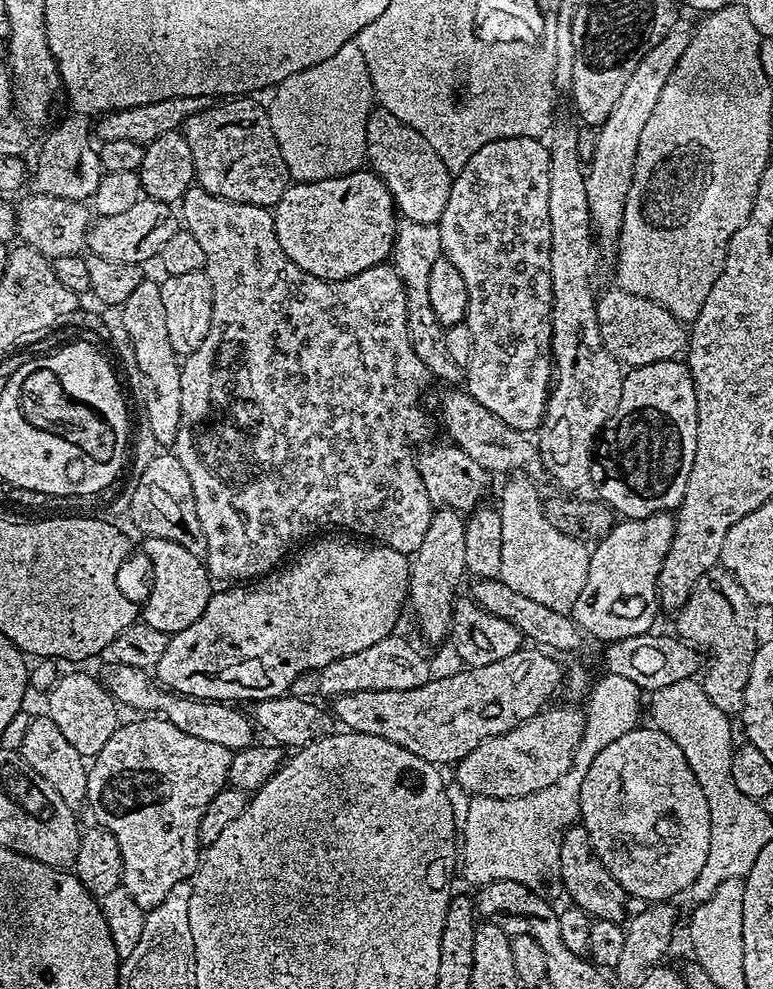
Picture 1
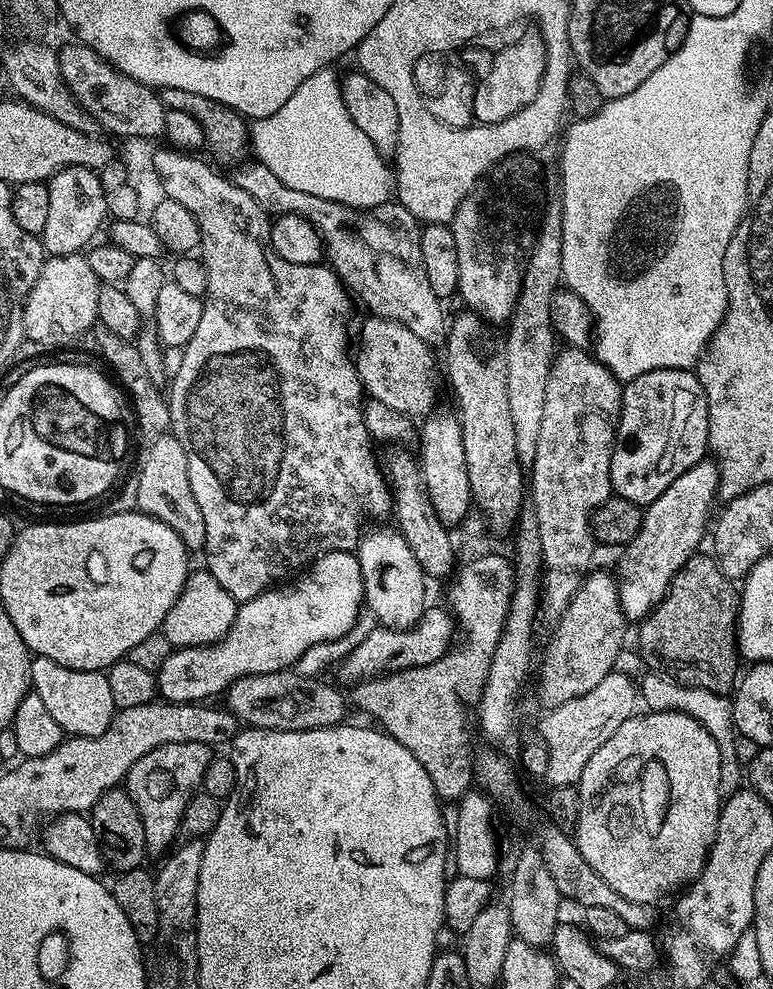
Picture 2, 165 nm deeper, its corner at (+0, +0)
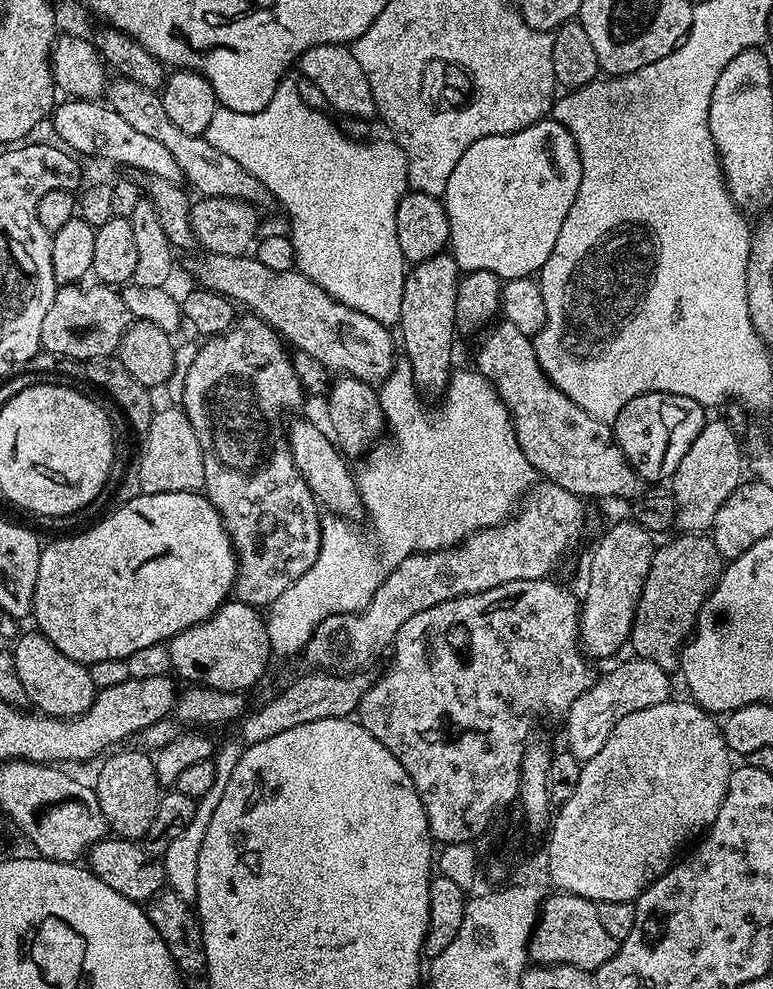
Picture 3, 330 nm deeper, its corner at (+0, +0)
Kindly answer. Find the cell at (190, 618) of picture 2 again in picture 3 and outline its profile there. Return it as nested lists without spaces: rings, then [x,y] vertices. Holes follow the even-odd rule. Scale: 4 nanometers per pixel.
[[[229,598],[210,618],[182,630],[167,641],[172,672],[181,681],[214,690],[245,693],[264,676],[268,659],[274,653],[270,646],[268,621],[251,604]]]

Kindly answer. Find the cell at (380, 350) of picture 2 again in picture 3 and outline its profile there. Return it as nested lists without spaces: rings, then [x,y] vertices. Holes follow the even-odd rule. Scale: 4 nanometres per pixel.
[[[207,250],[201,251],[199,254],[201,256],[194,257],[188,264],[188,272],[196,279],[195,283],[199,287],[218,292],[237,305],[245,304],[248,307],[245,309],[249,313],[265,320],[293,349],[305,351],[306,354],[310,354],[311,358],[318,359],[330,373],[347,374],[376,386],[384,381],[396,367],[398,344],[394,336],[394,341],[392,341],[392,336],[388,333],[391,332],[389,325],[378,322],[350,306],[338,302],[330,294],[326,294],[326,290],[322,290],[322,286],[318,286],[310,278],[306,278],[300,271],[269,270],[267,266],[262,266],[262,262],[258,262],[255,255],[252,254],[227,256],[226,254],[214,254]]]

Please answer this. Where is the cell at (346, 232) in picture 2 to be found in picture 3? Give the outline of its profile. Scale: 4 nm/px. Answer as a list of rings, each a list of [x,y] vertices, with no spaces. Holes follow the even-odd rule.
[[[116,78],[107,85],[106,103],[115,112],[122,114],[122,118],[126,118],[126,122],[130,122],[134,130],[147,134],[149,138],[158,138],[158,142],[162,142],[162,146],[166,146],[166,150],[174,154],[174,160],[178,162],[183,179],[189,180],[197,188],[200,196],[225,196],[231,200],[242,200],[245,204],[257,206],[263,206],[270,200],[268,187],[258,182],[254,174],[242,170],[242,166],[238,166],[234,158],[222,154],[218,146],[210,146],[210,142],[203,136],[191,136],[183,130],[178,130],[178,126],[170,122],[166,106],[162,106],[159,91],[138,86],[138,82]]]

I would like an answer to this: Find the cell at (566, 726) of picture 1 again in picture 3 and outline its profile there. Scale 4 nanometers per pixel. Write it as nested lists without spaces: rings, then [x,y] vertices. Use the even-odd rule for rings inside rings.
[[[631,659],[622,661],[613,672],[608,672],[605,676],[603,673],[590,686],[590,690],[579,696],[567,710],[563,721],[564,736],[568,739],[566,748],[582,762],[594,758],[594,754],[598,754],[598,750],[606,746],[610,730],[614,730],[616,723],[626,718],[626,714],[634,714],[634,710],[646,710],[646,706],[658,706],[673,695],[669,669],[649,660]]]

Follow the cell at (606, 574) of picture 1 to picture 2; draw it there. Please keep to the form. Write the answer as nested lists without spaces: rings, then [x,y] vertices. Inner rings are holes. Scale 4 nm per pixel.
[[[705,458],[690,466],[686,474],[678,474],[667,490],[644,508],[642,530],[624,545],[619,553],[620,565],[614,568],[616,582],[620,585],[620,605],[629,621],[643,620],[664,597],[674,574],[701,551],[700,543],[703,540],[705,543],[710,528],[708,511],[712,503],[717,503],[719,491],[720,465],[715,459]]]

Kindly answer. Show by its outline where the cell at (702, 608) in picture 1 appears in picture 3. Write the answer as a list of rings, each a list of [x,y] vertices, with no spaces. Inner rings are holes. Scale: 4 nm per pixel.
[[[680,534],[673,544],[664,544],[652,553],[650,570],[644,577],[642,594],[632,619],[630,648],[641,660],[649,660],[669,670],[675,669],[681,648],[692,635],[706,598],[712,593],[726,561],[718,554],[711,535]]]

